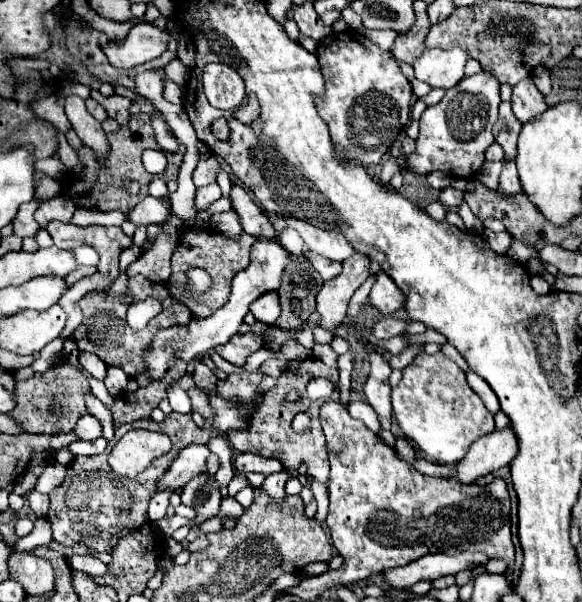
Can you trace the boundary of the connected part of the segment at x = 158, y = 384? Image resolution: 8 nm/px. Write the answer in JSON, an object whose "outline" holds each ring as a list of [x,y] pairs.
{"outline":[[[164,377],[162,381],[154,381],[146,387],[140,387],[136,393],[120,393],[112,405],[114,415],[114,427],[120,427],[124,423],[132,423],[138,419],[148,419],[150,411],[158,407],[162,399],[166,399],[166,389],[170,387],[172,379]]]}

